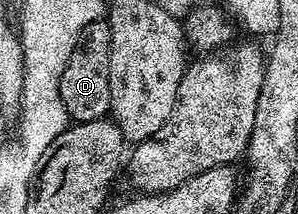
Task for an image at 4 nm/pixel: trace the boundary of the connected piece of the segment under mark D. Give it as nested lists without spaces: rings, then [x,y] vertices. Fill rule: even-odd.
[[[105,18],[88,22],[84,30],[76,38],[76,46],[72,46],[72,54],[68,58],[68,66],[64,66],[64,74],[60,74],[60,102],[64,102],[64,110],[71,121],[83,124],[93,120],[101,120],[110,110],[110,87],[108,86],[108,58],[112,50],[112,30]]]

